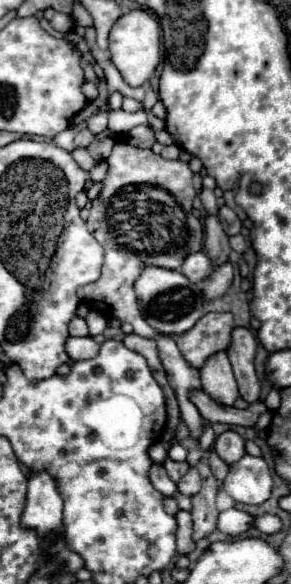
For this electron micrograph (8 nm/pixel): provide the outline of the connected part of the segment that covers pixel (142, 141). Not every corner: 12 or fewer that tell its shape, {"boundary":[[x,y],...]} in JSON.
{"boundary":[[135,127],[127,141],[135,147],[151,147],[155,143],[151,129]]}

